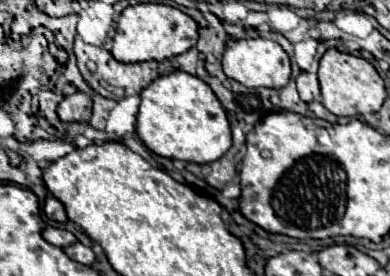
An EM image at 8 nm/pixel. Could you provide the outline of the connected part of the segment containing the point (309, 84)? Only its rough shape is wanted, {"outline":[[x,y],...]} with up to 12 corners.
{"outline":[[301,73],[297,89],[303,101],[321,101],[315,73]]}

